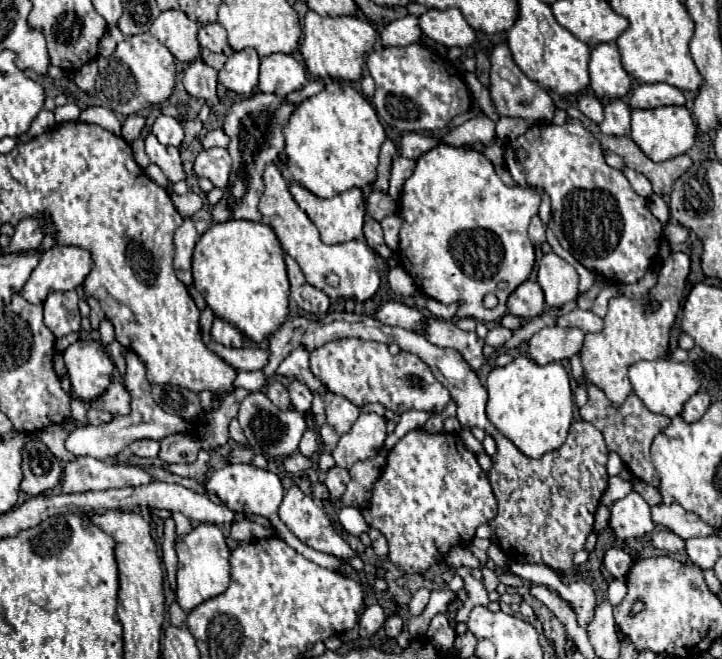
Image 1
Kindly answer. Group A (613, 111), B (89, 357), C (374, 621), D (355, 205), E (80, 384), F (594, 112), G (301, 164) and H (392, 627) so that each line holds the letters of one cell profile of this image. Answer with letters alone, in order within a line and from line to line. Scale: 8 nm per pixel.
A
B E
C
D
F
G
H

